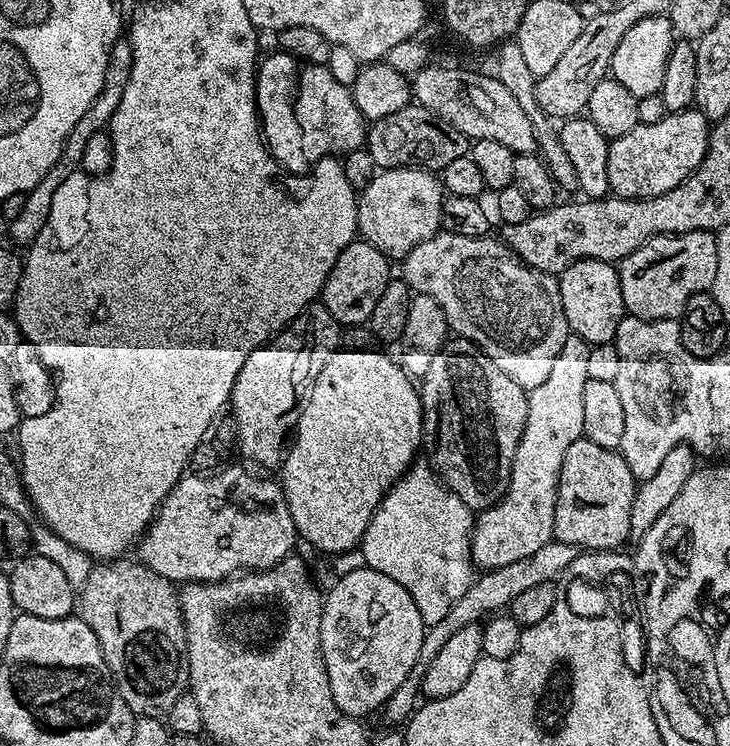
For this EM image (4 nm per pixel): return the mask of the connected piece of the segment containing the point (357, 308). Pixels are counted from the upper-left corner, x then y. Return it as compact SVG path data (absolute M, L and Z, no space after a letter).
M359 238L352 241L338 254L334 266L324 283L322 303L326 310L341 326L354 324L367 325L370 314L374 314L374 306L378 298L382 298L382 290L386 290L390 273L388 273L389 257L383 256L374 246Z

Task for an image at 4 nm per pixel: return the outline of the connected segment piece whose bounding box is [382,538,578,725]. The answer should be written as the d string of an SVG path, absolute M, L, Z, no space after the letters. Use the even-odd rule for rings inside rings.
M554 538L546 546L534 550L534 554L529 554L527 558L518 558L518 562L510 562L510 566L493 568L477 575L473 579L470 590L466 590L466 594L462 594L462 598L458 598L458 602L454 602L454 606L450 606L446 618L442 618L442 622L437 624L427 625L422 638L422 650L418 650L418 662L414 662L414 670L410 670L406 682L402 682L402 686L398 686L398 690L394 690L394 694L382 706L385 718L392 724L403 725L408 717L416 711L418 701L422 696L426 670L430 666L430 662L434 662L438 650L442 650L445 642L454 635L454 630L462 630L462 626L470 626L507 609L511 600L521 594L522 590L529 589L530 586L542 583L552 584L559 581L560 575L564 573L566 566L570 566L570 562L574 562L576 555L578 555L577 548Z

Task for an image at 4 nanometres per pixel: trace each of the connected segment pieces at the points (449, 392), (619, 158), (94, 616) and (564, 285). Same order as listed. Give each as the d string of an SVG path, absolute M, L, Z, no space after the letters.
M459 338L449 339L438 350L438 354L434 354L434 358L430 362L430 370L426 370L426 374L422 377L422 383L418 388L420 394L420 402L425 413L432 414L437 408L440 411L440 425L436 428L436 460L434 459L434 467L443 480L444 485L458 498L462 498L462 502L466 502L466 506L473 510L483 510L485 508L493 508L501 498L506 494L506 490L510 486L510 474L514 466L514 454L518 450L518 442L524 433L526 426L526 410L528 409L528 392L522 386L518 386L518 382L514 382L514 378L510 378L510 374L502 374L502 370L498 370L498 366L494 366L494 362L489 356L481 350L477 344L472 344L468 340Z
M695 107L669 112L662 122L636 124L630 134L611 141L606 158L608 191L623 200L645 200L674 190L702 162L708 149L710 122Z
M120 558L115 562L100 562L84 580L84 589L78 592L78 612L94 630L98 646L102 646L111 679L117 692L137 717L167 717L170 706L188 688L188 643L184 629L184 615L175 583L159 576L135 559Z
M579 260L571 264L566 271L559 273L558 279L560 281L562 310L566 314L569 333L582 338L589 346L613 343L616 339L618 326L626 315L617 265L607 260Z

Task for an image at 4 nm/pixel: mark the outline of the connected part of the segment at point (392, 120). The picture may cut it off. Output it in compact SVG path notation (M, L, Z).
M409 103L407 108L386 118L371 121L366 132L366 147L370 158L374 158L377 169L385 168L426 168L439 170L450 166L454 158L462 158L469 151L470 141L463 136L450 122L435 116L430 110L419 104Z

